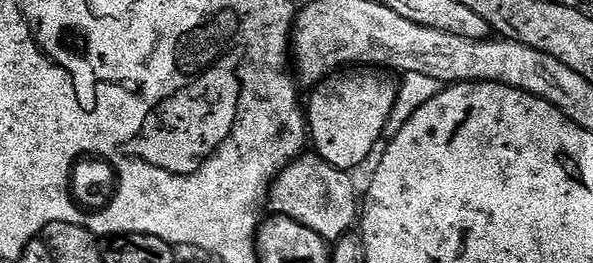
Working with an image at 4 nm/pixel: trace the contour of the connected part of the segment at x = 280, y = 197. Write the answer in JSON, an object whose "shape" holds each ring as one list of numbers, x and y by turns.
{"shape":[[306,152,301,158,282,169,270,183,268,206,275,215,291,218,304,228,312,228,320,237,333,244,355,229,360,218,360,194,354,191,354,182,345,170,337,170,317,153]]}

